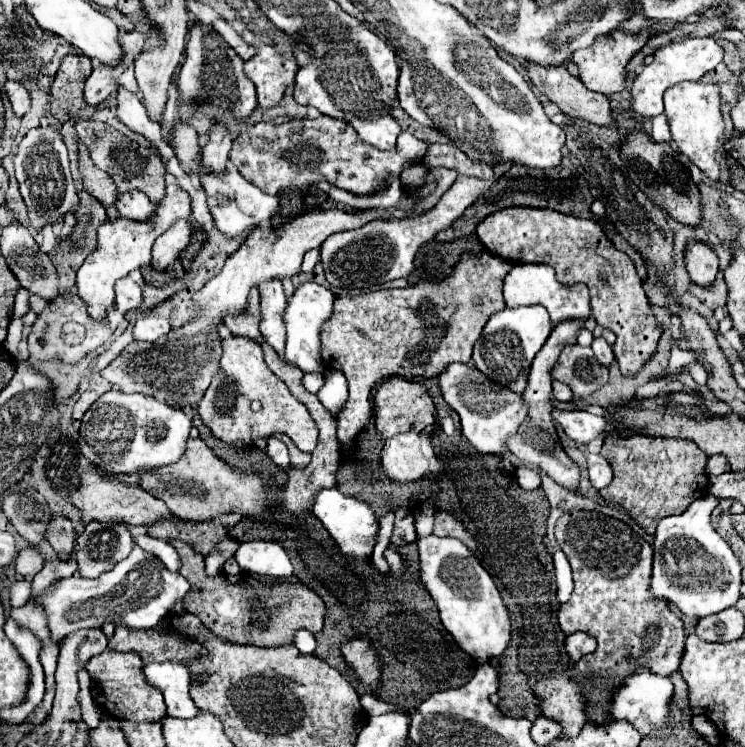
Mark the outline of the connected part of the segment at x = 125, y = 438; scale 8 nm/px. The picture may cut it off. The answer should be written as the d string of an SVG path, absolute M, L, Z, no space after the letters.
M111 390L85 412L79 430L79 448L81 454L101 472L131 474L177 462L185 452L191 426L191 418L179 408L143 394Z

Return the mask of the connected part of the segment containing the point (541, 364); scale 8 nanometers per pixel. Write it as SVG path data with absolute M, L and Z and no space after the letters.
M561 322L561 326L555 326L549 340L545 342L545 346L539 350L539 354L535 356L533 360L533 366L531 366L531 372L529 372L529 382L527 382L527 388L523 392L525 400L529 402L529 412L527 412L527 436L523 432L523 428L509 436L509 442L507 442L507 448L513 456L517 456L521 462L525 462L527 466L533 466L533 468L539 468L549 476L553 478L557 484L569 488L569 490L577 490L577 484L579 484L579 466L571 462L571 458L563 452L561 448L561 442L559 442L559 436L555 432L555 424L553 424L553 418L551 418L551 410L553 410L553 402L551 402L551 368L553 364L557 362L557 356L561 352L561 346L567 346L567 344L575 344L577 342L577 336L579 332L583 330L583 324L585 322Z

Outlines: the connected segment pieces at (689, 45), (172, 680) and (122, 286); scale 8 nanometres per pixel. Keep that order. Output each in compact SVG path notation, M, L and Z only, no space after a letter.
M687 38L683 42L671 42L655 52L655 60L643 68L643 72L637 76L631 92L633 92L633 104L631 108L645 116L653 118L661 114L663 110L663 94L669 86L675 86L679 82L697 82L707 72L711 72L719 62L723 60L723 48L713 38Z
M153 662L145 666L145 676L149 682L155 682L155 686L163 692L165 704L167 704L167 716L173 718L195 718L199 714L199 708L189 698L187 686L189 686L189 670L181 662Z
M125 276L125 278L119 278L117 286L115 286L115 308L125 314L127 310L133 310L133 308L139 308L143 296L141 296L141 288L139 284Z

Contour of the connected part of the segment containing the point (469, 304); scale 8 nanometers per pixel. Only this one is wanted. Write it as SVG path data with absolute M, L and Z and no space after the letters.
M465 252L455 264L453 274L445 278L445 282L439 284L417 282L407 288L389 288L389 290L369 292L363 296L335 298L333 316L329 318L329 322L325 322L325 326L321 326L321 358L325 368L343 372L349 384L349 398L345 402L345 408L337 416L337 424L339 424L337 436L343 446L353 444L353 438L369 422L371 416L369 394L379 380L385 380L389 376L433 378L451 362L467 364L471 360L473 346L479 340L485 322L493 312L505 308L503 278L511 268L513 262L505 262L503 258L493 258L493 254Z

